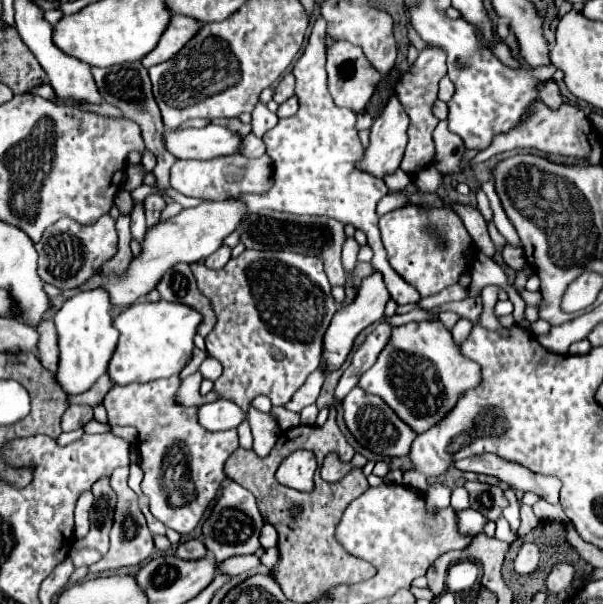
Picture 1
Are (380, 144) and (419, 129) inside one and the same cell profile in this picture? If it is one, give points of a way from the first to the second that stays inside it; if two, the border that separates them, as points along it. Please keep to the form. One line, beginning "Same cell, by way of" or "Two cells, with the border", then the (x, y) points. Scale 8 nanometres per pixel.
Two cells, with the border (394, 94), (399, 98), (407, 115), (410, 117), (408, 143), (400, 168)

